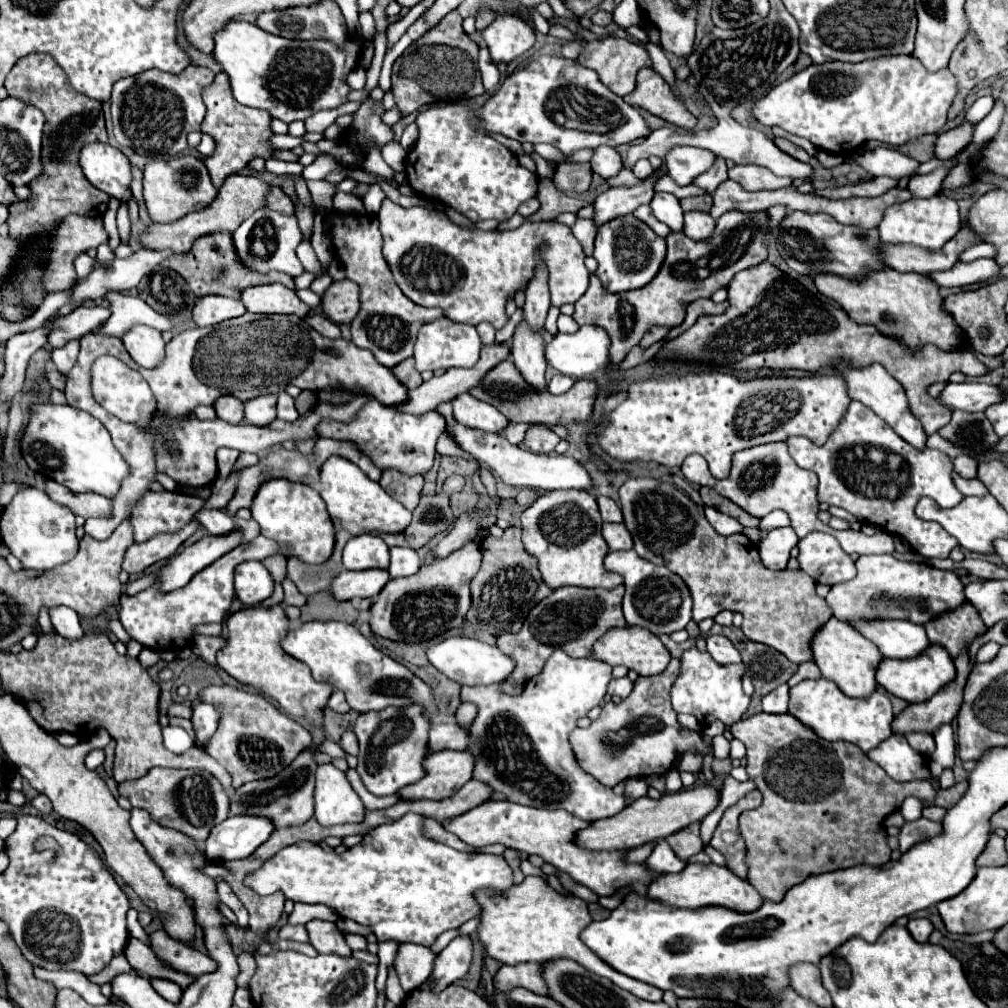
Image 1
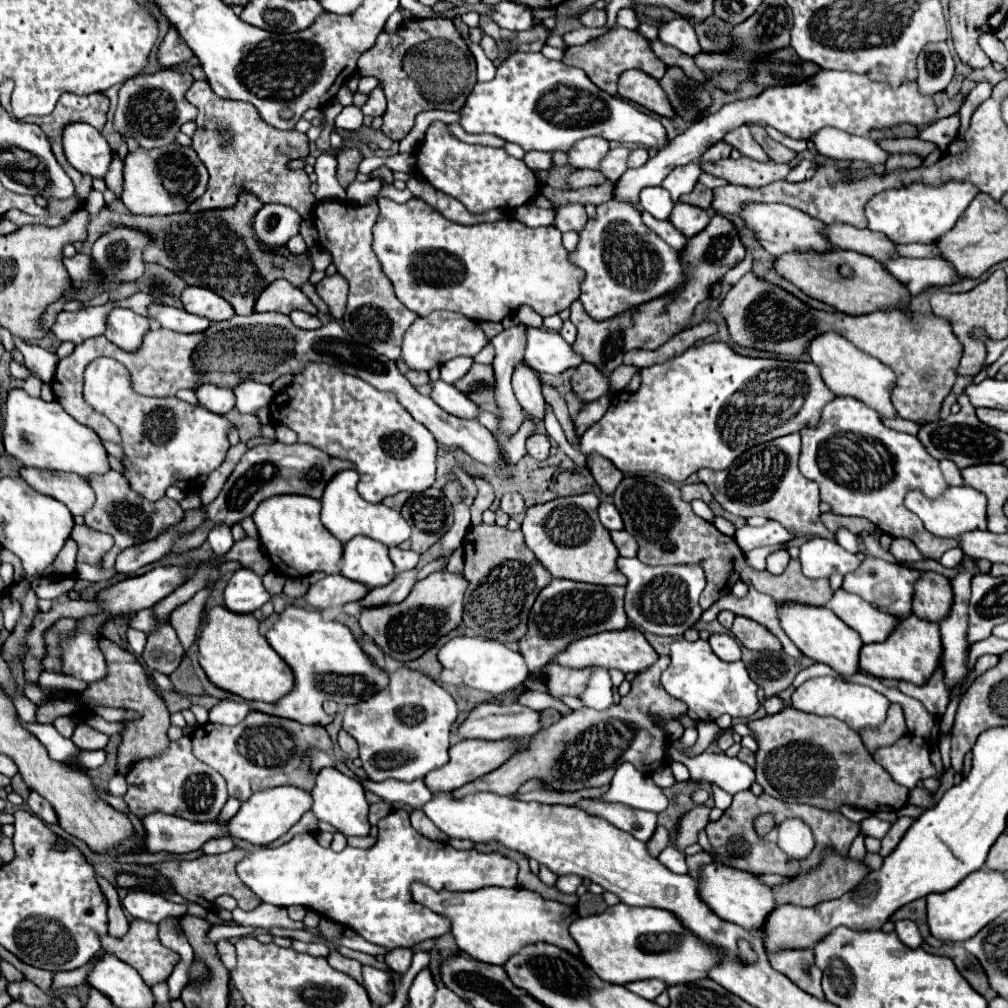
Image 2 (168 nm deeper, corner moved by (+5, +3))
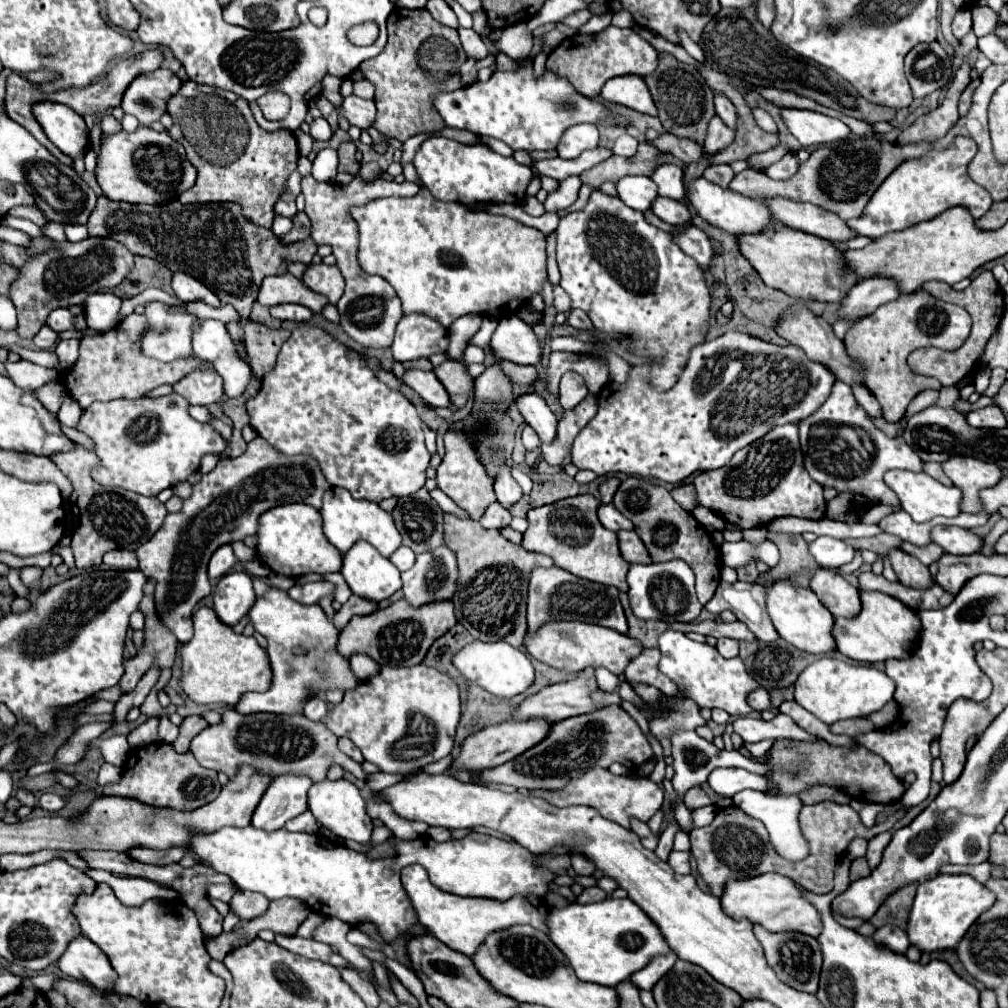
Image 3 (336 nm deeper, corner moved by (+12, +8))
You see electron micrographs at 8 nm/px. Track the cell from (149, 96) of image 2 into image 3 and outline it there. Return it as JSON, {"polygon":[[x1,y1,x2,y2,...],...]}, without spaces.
{"polygon":[[157,69,151,73,137,75,123,93,121,109,135,115,139,125,151,127,167,113,167,101,179,91,181,79,171,71]]}

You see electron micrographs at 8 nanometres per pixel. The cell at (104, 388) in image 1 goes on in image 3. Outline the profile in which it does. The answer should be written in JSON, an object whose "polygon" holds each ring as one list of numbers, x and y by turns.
{"polygon":[[177,393,155,399,95,401,83,411,77,429,95,441,95,453,101,459,93,479,145,497,155,497,161,489,187,481,189,475,199,471,205,455,221,453,221,447,225,447,223,437,211,425,199,423,189,415,187,399]]}

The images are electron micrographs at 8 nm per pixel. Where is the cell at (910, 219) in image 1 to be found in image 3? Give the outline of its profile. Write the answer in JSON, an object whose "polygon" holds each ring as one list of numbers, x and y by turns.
{"polygon":[[957,137,953,145,941,153,927,153,921,159,909,159,901,163,873,193,867,207,863,209,863,215,847,221,847,225,857,229,859,235,879,239,887,233,903,231,921,221,929,221,955,205,965,205,971,215,979,219,989,211,993,201,991,195,967,175,967,163,975,153,977,145,973,139]]}

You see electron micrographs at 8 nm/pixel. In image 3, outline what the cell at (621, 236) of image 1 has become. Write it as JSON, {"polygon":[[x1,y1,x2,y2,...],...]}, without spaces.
{"polygon":[[593,191,591,197,589,197,589,203,585,205,585,209,581,211,573,211,573,213,567,213,559,227,557,227,557,265,559,265,559,271,561,271,561,287,571,295,571,307,577,307,577,309,583,309,589,319,593,321,595,329,601,331,601,333,629,333,633,337,633,349,639,353,639,355,647,355,651,357,651,361,655,363,655,369,653,369,653,377,651,377,651,383,659,389,659,391,665,391,669,387,673,387,673,383,677,381,679,377,679,371,685,367,685,361,687,361,687,355,689,355,689,349,693,349,693,345,697,343,703,343,703,335,707,331,707,319,709,319,709,305,711,305,711,295,709,295,709,287,705,283,705,277,703,277,703,271,701,267,697,265,697,261,693,261,691,257,687,257,679,245,675,245,671,241,671,235,649,225,645,219,643,219,643,213,641,211,635,211,631,207,627,207,619,197,611,197,611,195,605,195,603,191]]}

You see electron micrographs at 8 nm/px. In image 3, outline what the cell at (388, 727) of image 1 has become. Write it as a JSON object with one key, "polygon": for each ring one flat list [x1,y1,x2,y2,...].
{"polygon":[[381,667,379,675,363,681,357,689,345,693,343,701,329,713,327,727,337,737,349,737,363,753,365,761,377,765,383,773,409,773,427,763,435,763,453,749,455,727,461,715,457,683,433,667]]}

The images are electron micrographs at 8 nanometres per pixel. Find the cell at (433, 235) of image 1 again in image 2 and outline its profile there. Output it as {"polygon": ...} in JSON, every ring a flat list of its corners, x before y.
{"polygon":[[380,198,378,206,380,214,374,224,372,250,380,260,386,278,392,282,396,298,418,316,428,316,434,310,452,310,478,322,502,322,524,304,532,306,540,316,552,316,568,310,580,294,580,278,584,278,584,274,568,262,562,234,554,226,528,228,522,222,508,218,462,226,444,218,420,198,412,198,404,204]]}

